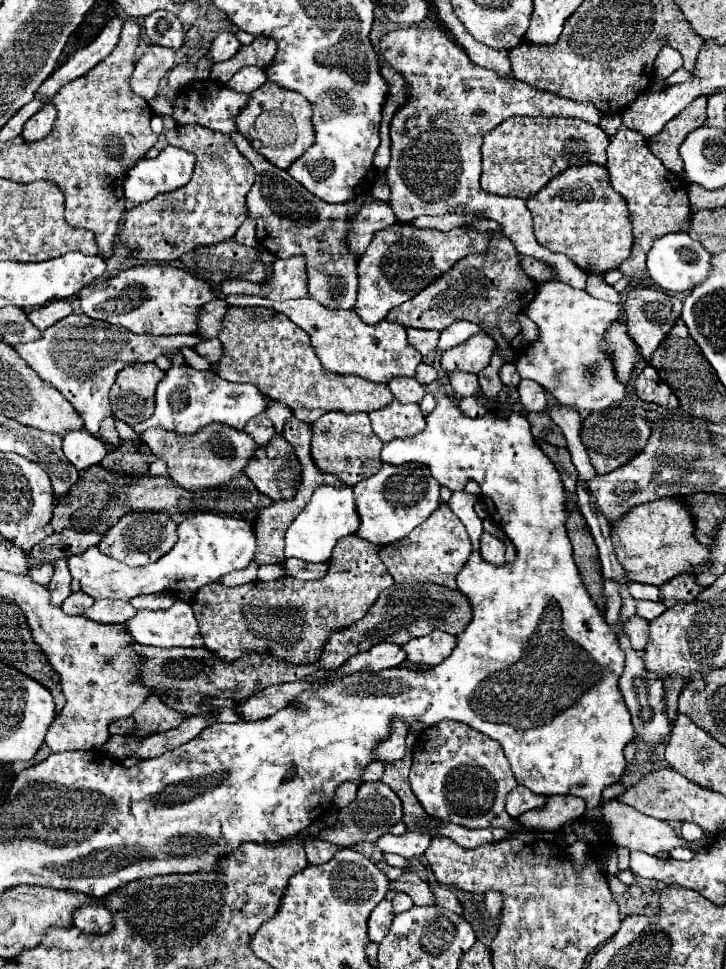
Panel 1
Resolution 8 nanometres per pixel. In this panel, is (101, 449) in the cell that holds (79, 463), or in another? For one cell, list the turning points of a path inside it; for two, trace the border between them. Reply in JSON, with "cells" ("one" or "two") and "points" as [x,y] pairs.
{"cells":"one","points":[[90,459]]}

